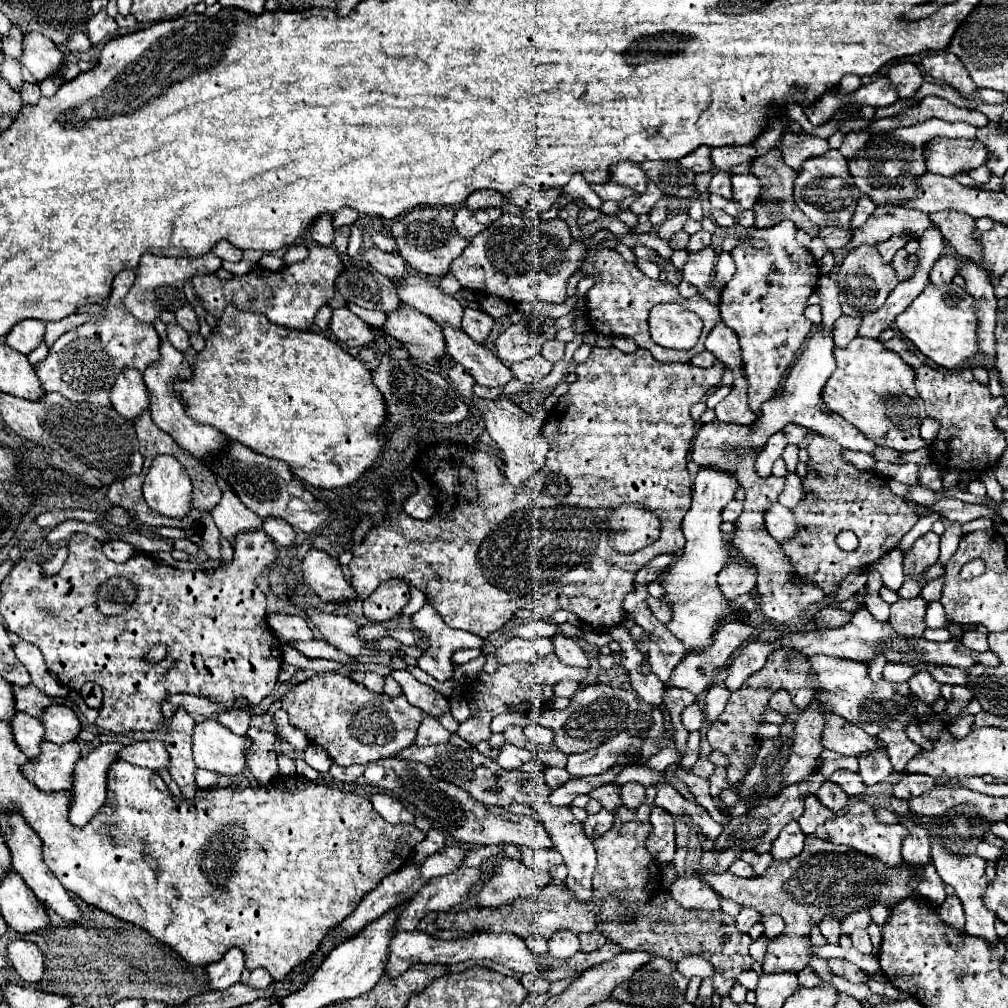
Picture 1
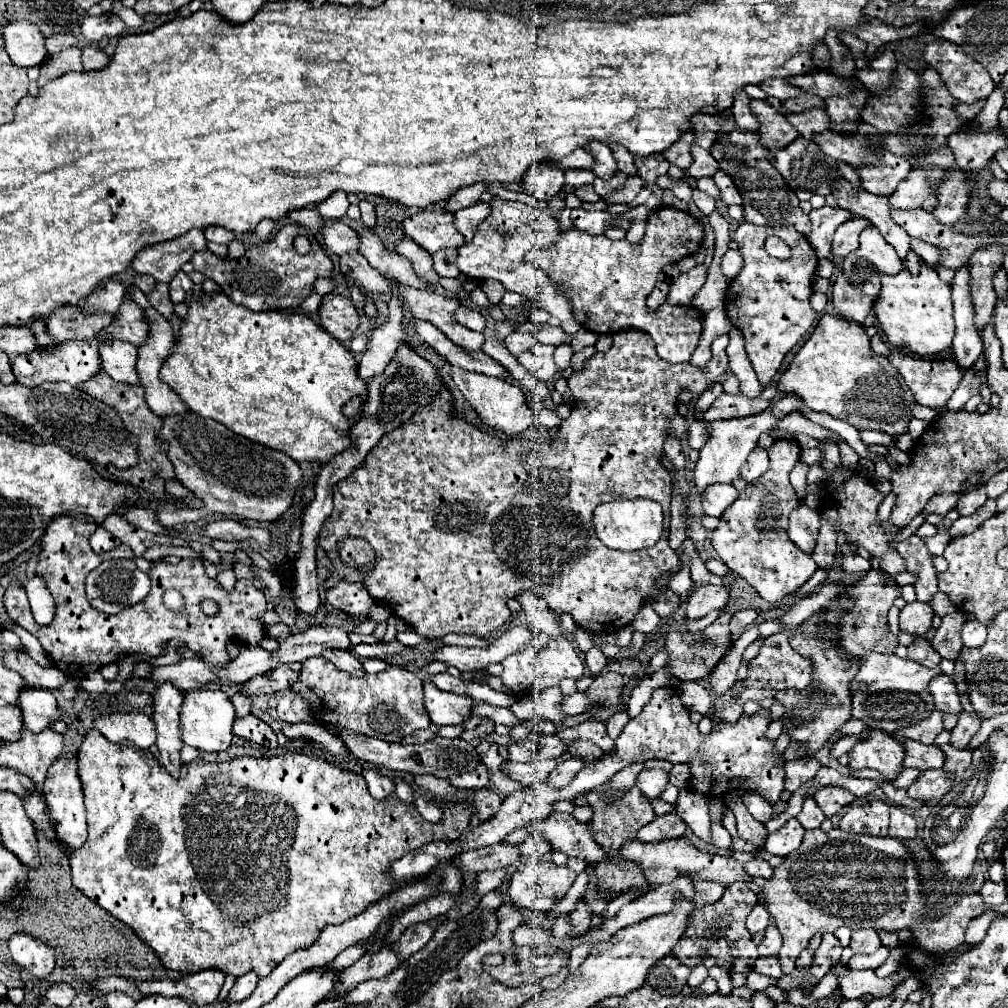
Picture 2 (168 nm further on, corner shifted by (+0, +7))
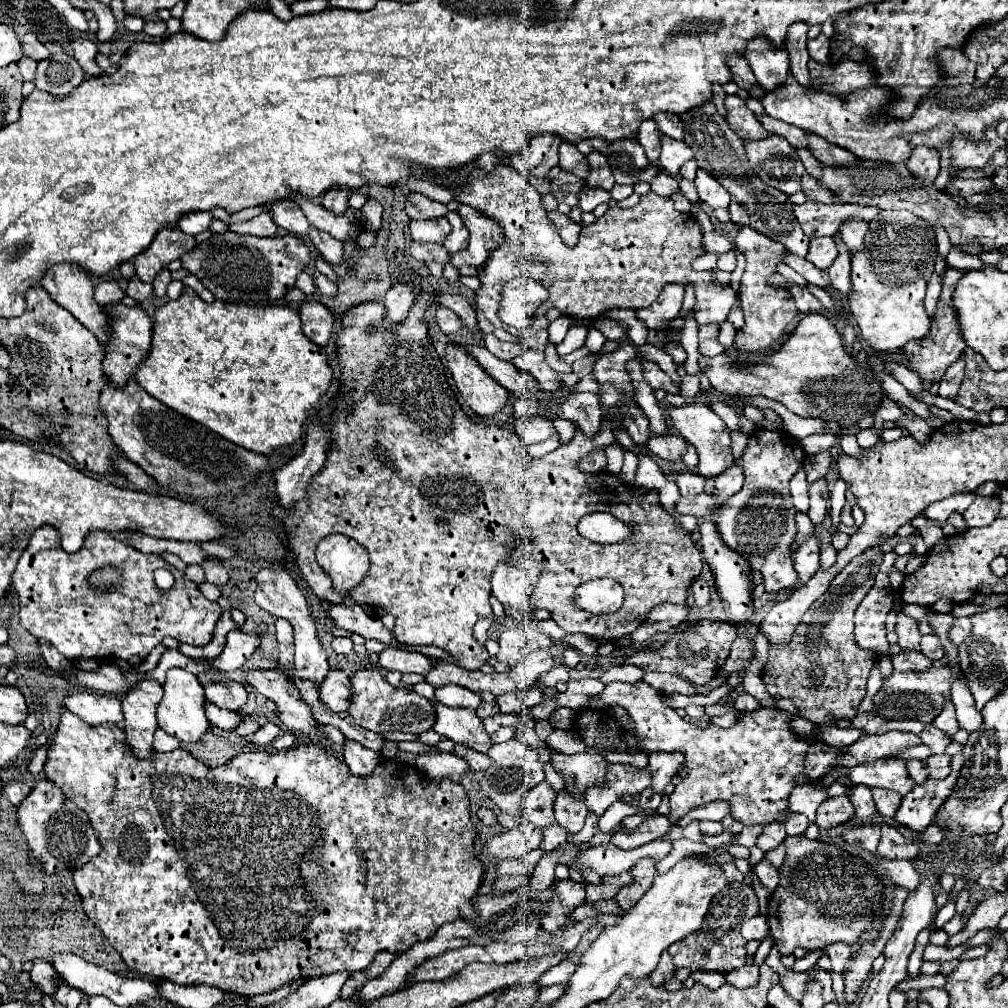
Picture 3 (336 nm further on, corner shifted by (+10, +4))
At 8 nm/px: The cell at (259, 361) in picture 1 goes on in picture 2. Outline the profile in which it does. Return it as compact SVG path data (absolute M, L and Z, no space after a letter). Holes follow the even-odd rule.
M200 292L198 296L192 298L186 318L182 318L180 336L178 336L174 348L170 350L170 356L162 364L160 380L166 382L192 412L196 412L200 416L208 416L208 418L224 424L226 428L238 432L240 436L244 436L244 438L248 438L252 442L258 442L258 444L268 446L272 450L280 450L284 454L288 454L296 462L320 462L320 464L326 464L334 454L338 454L338 452L342 452L342 450L346 450L350 446L350 438L348 438L350 422L342 414L342 406L354 396L362 396L362 398L366 396L366 384L362 384L362 380L356 376L356 372L358 372L358 364L356 364L354 356L336 338L330 338L330 334L326 334L326 330L322 330L322 326L318 326L310 316L292 314L292 312L280 312L280 310L252 312L246 306L230 302L230 298L226 298L226 294L210 294L208 296L208 294Z

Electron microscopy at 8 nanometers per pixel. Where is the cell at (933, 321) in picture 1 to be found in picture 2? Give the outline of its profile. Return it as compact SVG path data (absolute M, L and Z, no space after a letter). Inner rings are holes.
M902 262L902 270L896 276L884 274L882 290L874 300L874 314L886 340L900 350L910 350L918 356L934 356L952 346L954 318L950 288L926 262L922 262L918 276L910 274L906 262Z

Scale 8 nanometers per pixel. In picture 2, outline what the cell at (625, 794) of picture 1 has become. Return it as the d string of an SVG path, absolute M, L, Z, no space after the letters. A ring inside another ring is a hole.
M662 768L642 770L636 778L636 786L642 790L644 796L648 796L650 800L656 800L656 798L660 798L664 788L668 786L668 772Z

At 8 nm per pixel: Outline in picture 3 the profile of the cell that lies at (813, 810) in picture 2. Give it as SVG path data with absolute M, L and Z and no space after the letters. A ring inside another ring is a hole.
M792 815L786 819L786 833L788 835L802 835L808 827L808 817L806 815Z

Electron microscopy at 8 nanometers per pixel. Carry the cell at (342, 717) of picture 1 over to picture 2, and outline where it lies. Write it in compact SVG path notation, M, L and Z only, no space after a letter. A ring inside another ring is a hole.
M316 656L304 662L302 678L298 678L292 690L298 690L310 702L310 708L322 724L358 730L386 742L400 742L414 730L430 726L430 716L424 708L422 680L402 666L388 664L388 668L378 674L358 678L336 670L332 662Z

